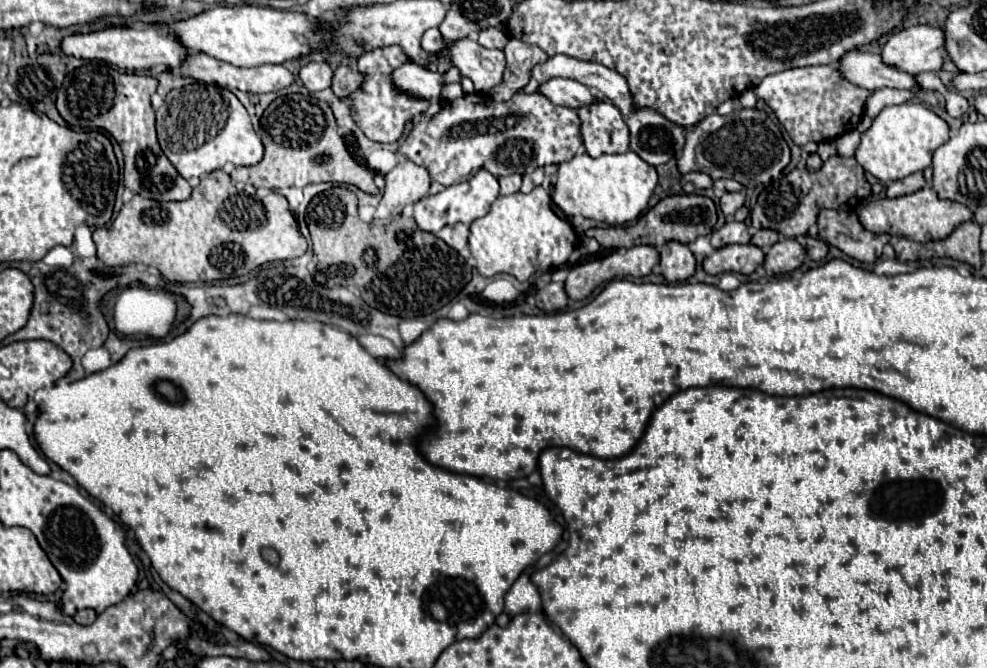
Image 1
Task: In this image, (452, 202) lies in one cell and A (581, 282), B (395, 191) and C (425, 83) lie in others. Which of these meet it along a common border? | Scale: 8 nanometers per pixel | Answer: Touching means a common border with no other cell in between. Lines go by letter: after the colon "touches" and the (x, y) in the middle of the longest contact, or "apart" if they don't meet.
A: apart
B: touches (421, 198)
C: apart

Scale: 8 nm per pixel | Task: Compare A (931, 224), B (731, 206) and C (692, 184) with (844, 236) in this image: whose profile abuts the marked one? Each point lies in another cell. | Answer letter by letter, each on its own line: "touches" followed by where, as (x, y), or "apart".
A: touches (868, 229)
B: apart
C: apart

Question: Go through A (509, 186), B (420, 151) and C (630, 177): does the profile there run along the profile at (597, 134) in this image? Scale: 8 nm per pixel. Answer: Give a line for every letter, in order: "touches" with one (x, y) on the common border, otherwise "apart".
A: apart
B: touches (580, 127)
C: touches (603, 153)

